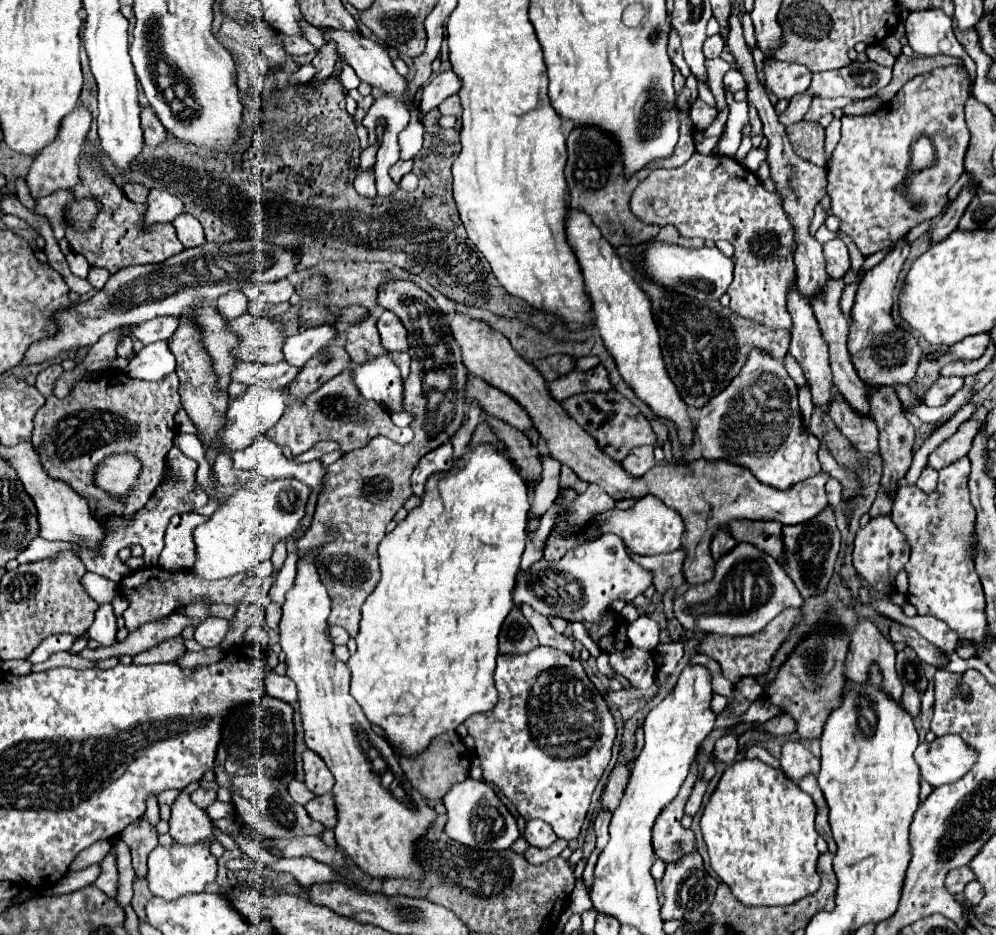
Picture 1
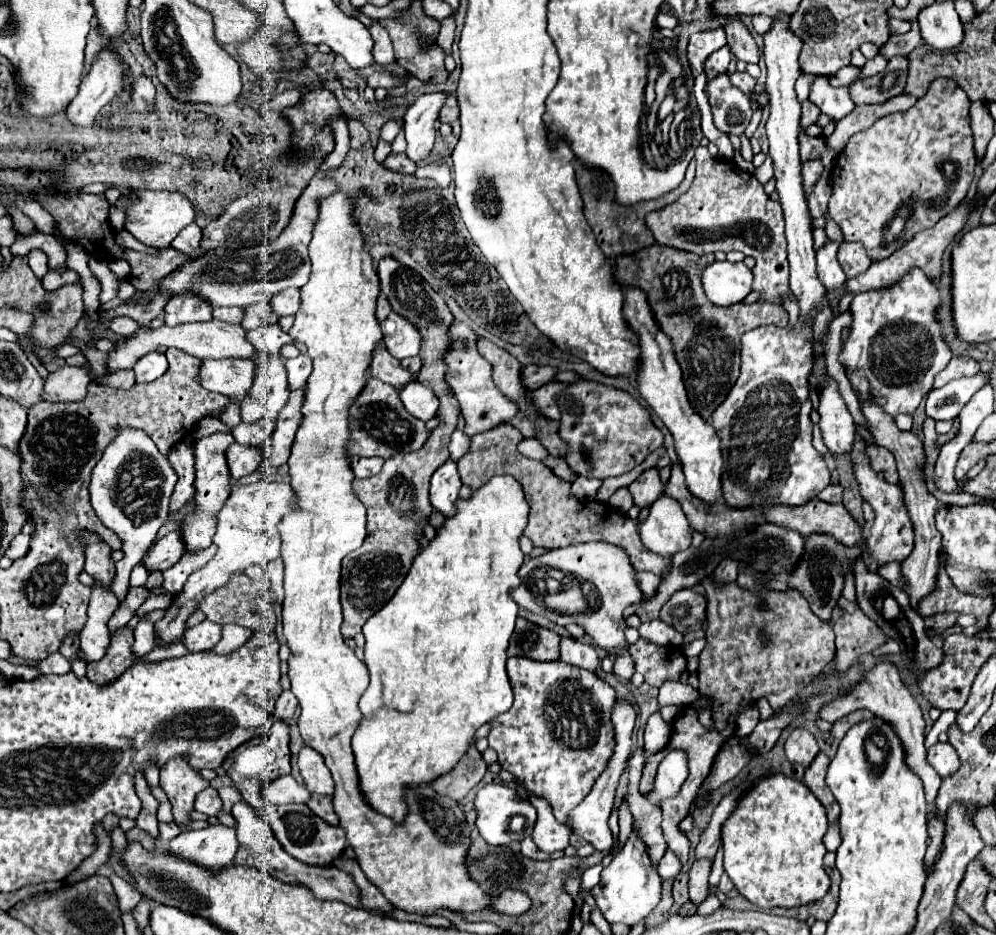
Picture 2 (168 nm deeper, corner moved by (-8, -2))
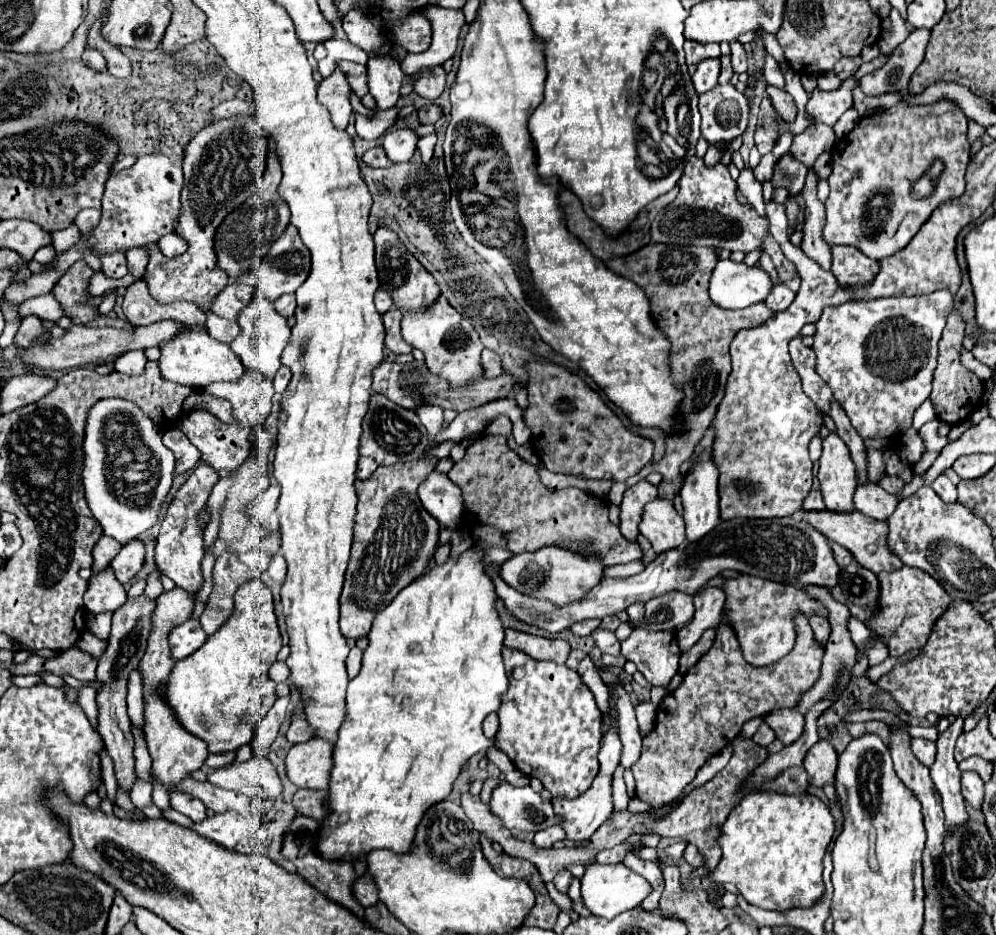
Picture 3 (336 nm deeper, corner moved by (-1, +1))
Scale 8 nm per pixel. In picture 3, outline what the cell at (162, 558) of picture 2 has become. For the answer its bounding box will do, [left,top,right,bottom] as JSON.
[110,539,146,583]

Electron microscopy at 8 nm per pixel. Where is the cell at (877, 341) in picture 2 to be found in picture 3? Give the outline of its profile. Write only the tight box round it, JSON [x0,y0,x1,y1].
[814,289,952,439]

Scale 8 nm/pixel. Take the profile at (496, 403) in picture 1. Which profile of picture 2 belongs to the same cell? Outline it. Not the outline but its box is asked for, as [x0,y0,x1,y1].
[445,322,517,436]

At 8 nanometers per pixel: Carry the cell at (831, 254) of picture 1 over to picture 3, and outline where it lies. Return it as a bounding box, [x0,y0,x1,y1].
[832,245,878,285]

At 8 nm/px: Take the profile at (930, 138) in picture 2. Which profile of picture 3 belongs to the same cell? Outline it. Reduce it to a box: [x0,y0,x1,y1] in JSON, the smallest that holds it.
[824,99,970,261]

